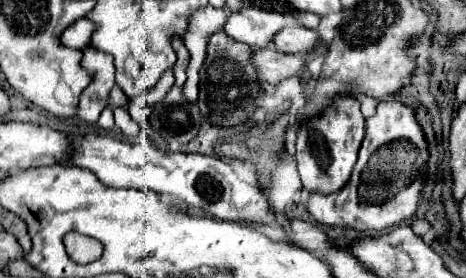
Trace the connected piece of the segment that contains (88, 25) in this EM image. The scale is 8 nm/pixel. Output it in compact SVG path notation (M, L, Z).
M78 19L74 25L70 25L64 33L62 33L62 41L68 47L74 49L84 49L86 45L90 45L92 33L96 31L96 23L90 19Z

